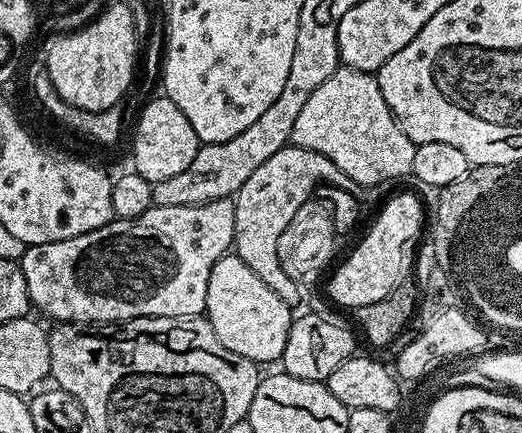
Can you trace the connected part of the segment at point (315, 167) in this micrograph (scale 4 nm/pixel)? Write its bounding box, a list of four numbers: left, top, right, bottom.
[233,145,367,305]

